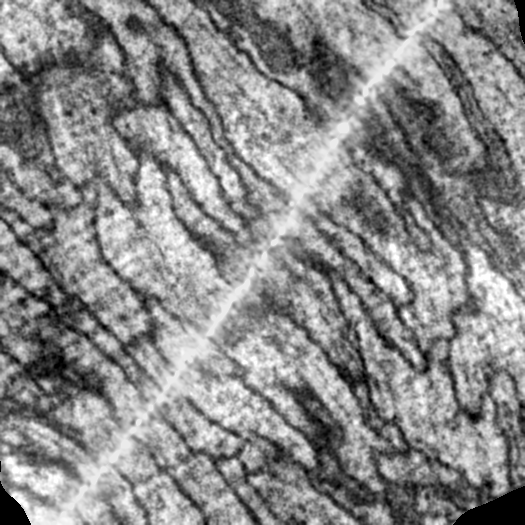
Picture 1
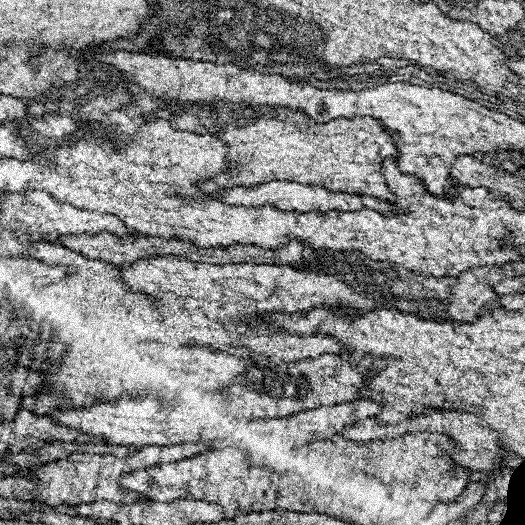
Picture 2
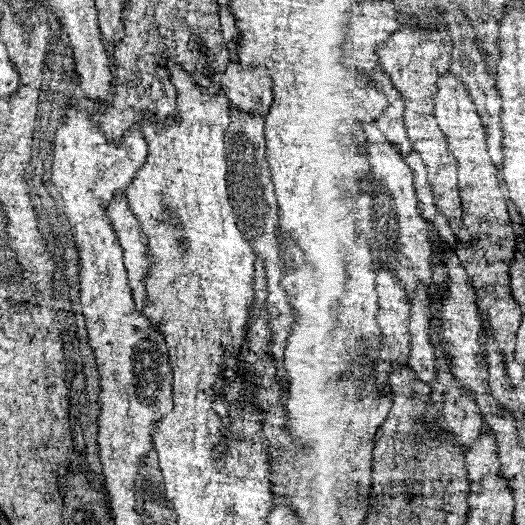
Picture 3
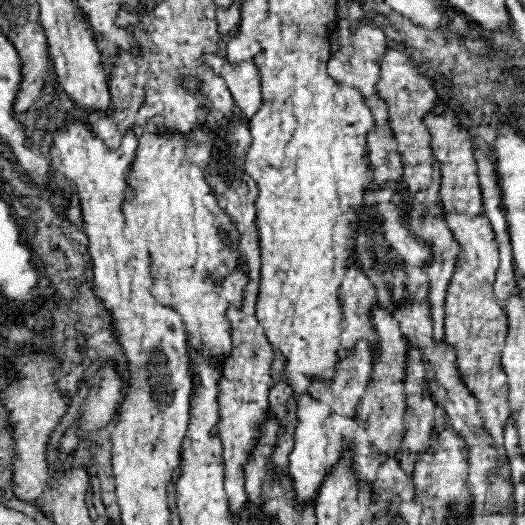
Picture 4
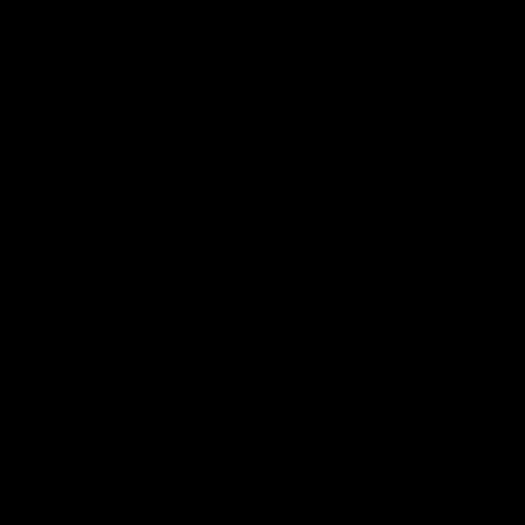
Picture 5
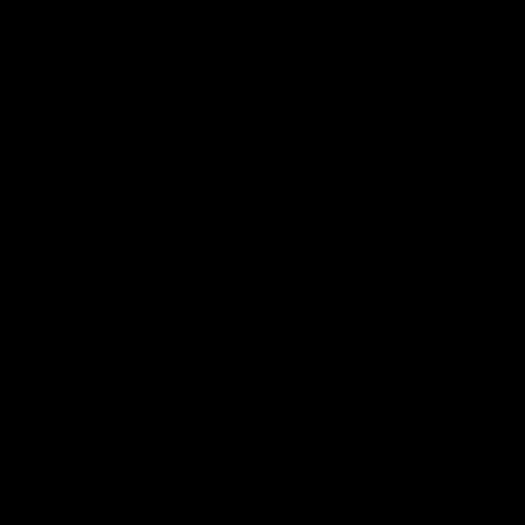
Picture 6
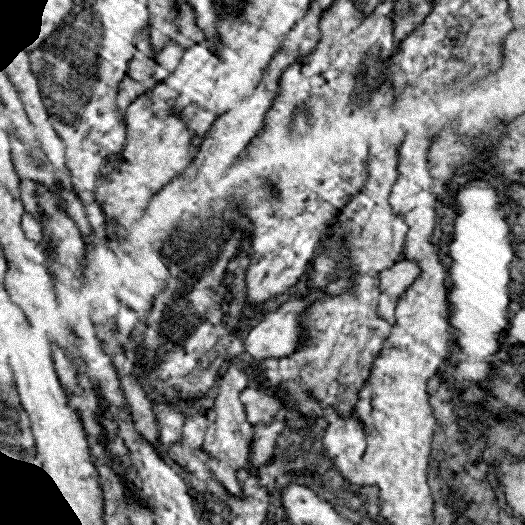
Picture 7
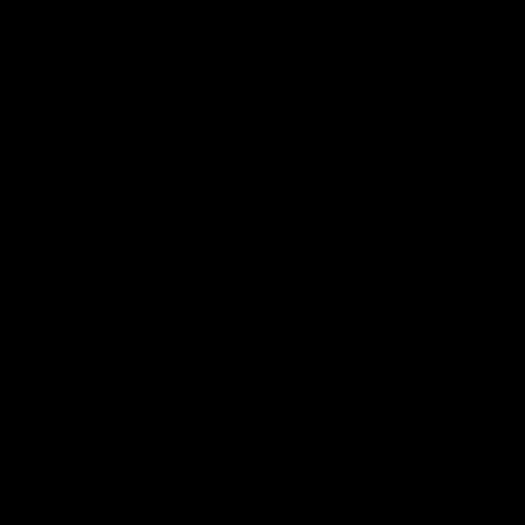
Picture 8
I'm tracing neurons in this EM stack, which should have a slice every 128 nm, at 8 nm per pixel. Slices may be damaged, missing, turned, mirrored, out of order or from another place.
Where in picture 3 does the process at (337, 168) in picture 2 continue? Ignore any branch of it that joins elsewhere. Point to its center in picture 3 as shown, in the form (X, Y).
(137, 260)

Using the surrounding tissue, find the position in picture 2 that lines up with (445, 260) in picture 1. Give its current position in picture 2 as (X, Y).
(376, 130)

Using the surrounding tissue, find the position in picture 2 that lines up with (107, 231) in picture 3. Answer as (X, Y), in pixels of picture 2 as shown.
(340, 122)

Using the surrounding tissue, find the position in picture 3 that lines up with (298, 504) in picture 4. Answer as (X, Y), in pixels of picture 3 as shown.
(287, 502)

